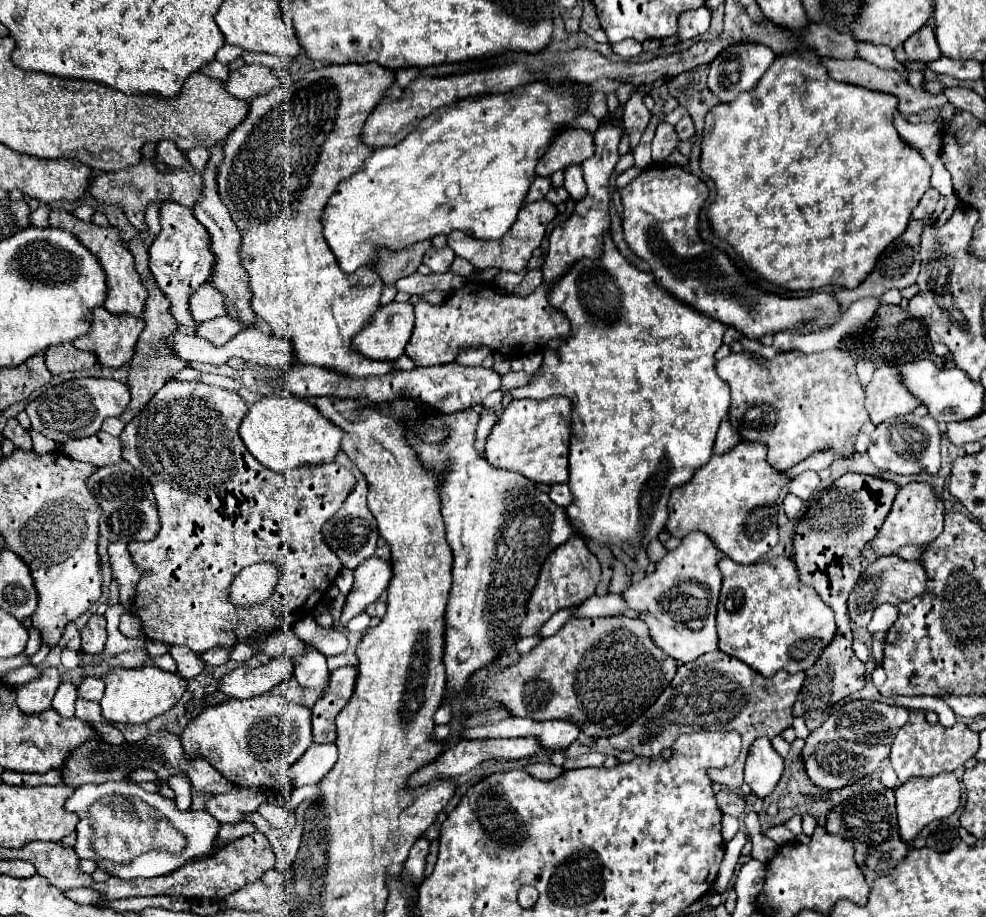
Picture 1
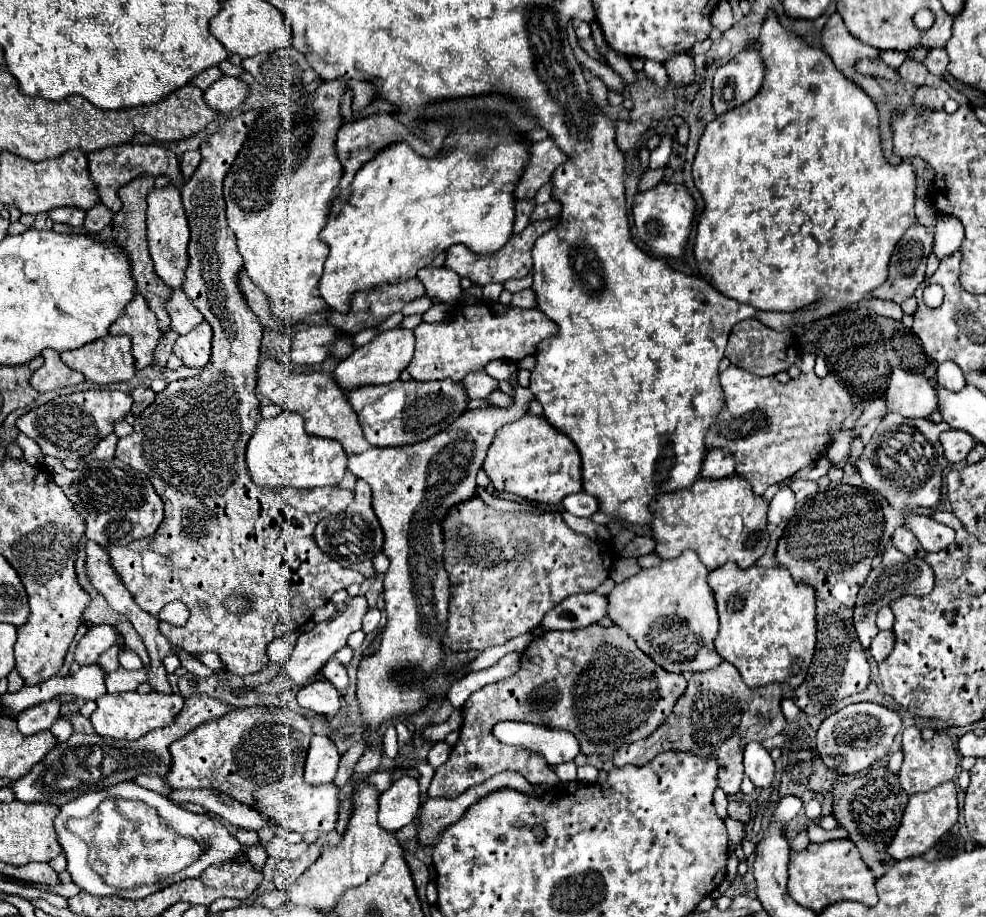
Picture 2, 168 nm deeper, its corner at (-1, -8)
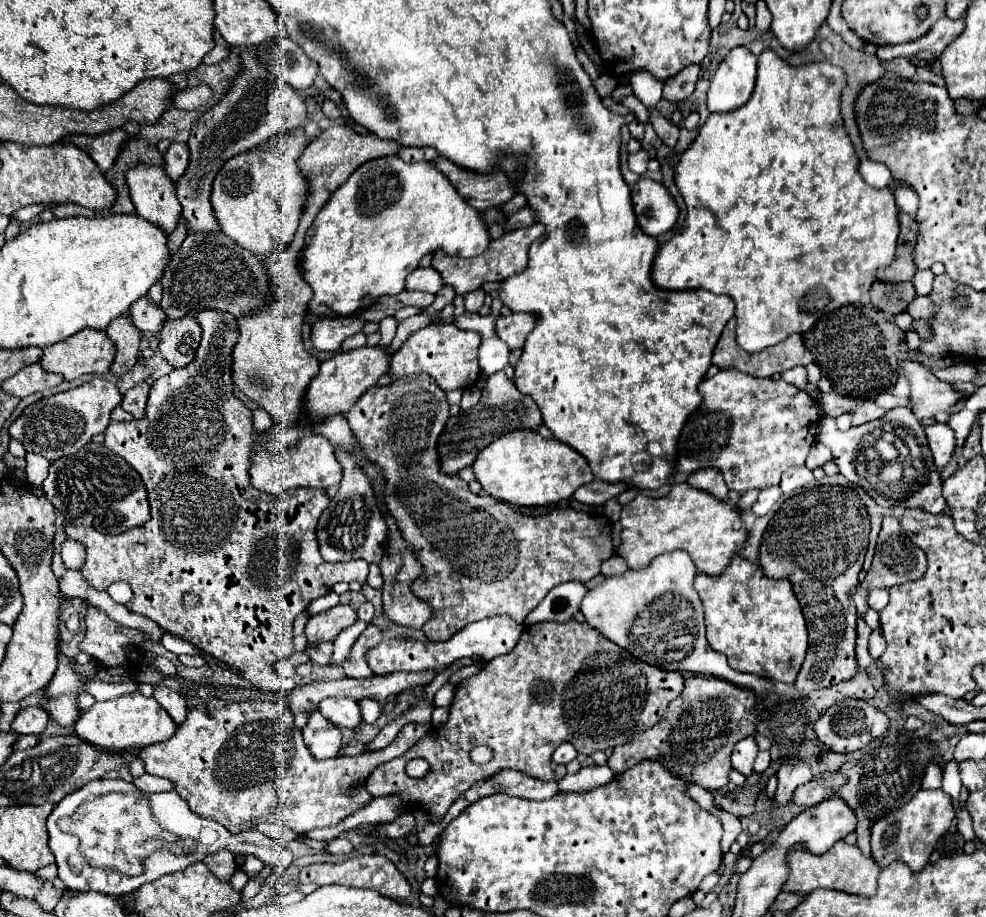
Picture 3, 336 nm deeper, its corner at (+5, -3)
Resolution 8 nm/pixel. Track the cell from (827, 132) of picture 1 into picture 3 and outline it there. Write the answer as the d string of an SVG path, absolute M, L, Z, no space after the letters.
M763 51L759 55L759 75L755 91L747 105L733 113L717 115L711 113L705 125L701 127L695 141L681 155L675 167L675 185L679 187L685 205L687 219L683 223L681 235L673 235L657 253L653 261L653 283L665 291L685 291L685 289L707 289L711 293L725 293L735 301L735 319L737 319L737 343L749 351L757 353L767 347L777 345L793 333L807 333L813 323L819 321L825 313L845 305L860 303L863 293L867 293L875 281L875 271L885 267L895 257L895 243L899 235L899 213L895 199L889 189L873 189L863 181L857 171L857 155L843 127L839 113L839 97L843 89L845 75L839 67L831 63L811 63L803 67L791 67L783 63L773 51Z

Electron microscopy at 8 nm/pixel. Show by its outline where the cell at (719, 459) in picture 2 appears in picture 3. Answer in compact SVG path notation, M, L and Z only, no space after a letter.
M705 469L701 473L693 473L693 477L687 479L687 483L699 491L705 491L709 495L713 495L719 501L727 501L727 485L721 477L721 473L717 473L717 469Z

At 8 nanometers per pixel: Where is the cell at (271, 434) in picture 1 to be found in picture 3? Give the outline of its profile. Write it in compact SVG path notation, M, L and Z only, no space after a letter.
M311 433L311 435L303 437L301 445L285 451L285 455L277 457L277 459L269 457L269 453L257 453L257 457L253 457L253 463L249 469L253 487L263 493L269 493L269 495L281 495L285 491L299 489L299 487L327 489L341 481L341 477L343 477L341 473L343 473L341 465L335 459L335 447L321 433Z

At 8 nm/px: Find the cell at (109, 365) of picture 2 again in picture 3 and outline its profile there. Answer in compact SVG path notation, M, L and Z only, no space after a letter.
M81 329L75 335L67 337L65 341L53 343L43 347L43 357L41 357L41 367L47 373L59 373L63 375L65 381L73 381L81 375L93 375L93 373L109 373L109 365L113 363L115 351L113 351L113 343L109 341L105 331L97 331L97 329Z

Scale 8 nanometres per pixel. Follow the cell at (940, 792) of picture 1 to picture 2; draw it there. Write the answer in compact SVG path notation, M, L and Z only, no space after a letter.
M953 782L947 784L939 784L929 792L919 792L909 796L907 808L903 812L903 820L901 826L889 846L889 854L895 856L897 860L903 858L911 858L911 856L921 856L923 852L927 852L929 848L933 848L933 844L957 822L959 810L957 810L957 788Z

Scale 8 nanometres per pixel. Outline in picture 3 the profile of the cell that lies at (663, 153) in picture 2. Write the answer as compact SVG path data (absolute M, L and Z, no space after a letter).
M639 149L639 151L635 151L635 153L629 155L629 169L633 173L643 175L647 171L647 163L649 163L649 155L643 149Z

